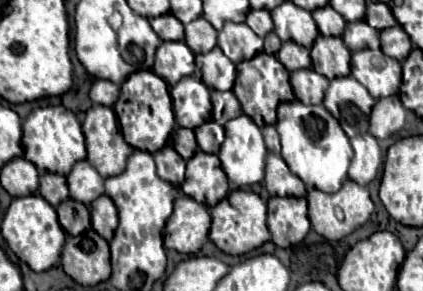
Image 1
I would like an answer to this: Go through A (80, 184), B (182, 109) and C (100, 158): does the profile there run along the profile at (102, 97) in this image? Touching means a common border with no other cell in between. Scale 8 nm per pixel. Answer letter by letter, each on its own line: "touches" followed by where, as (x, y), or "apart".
A: apart
B: apart
C: touches (102, 104)

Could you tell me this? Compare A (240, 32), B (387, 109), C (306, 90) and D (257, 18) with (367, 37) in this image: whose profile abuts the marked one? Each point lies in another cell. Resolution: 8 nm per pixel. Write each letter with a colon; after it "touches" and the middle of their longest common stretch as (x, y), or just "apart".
A: apart
B: apart
C: apart
D: apart

